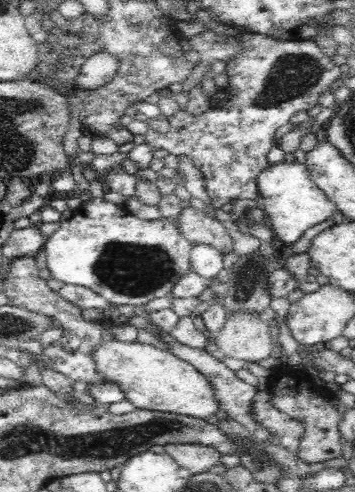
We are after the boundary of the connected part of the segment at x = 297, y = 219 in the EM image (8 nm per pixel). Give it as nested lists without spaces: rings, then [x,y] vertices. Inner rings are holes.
[[[284,160],[271,161],[270,166],[258,176],[257,186],[260,196],[264,198],[263,211],[266,214],[266,218],[270,219],[270,222],[272,222],[271,227],[274,229],[276,237],[285,243],[286,246],[296,243],[306,230],[330,218],[337,209],[336,205],[329,200],[318,186],[316,186],[305,164],[299,164],[297,161],[290,164]]]

